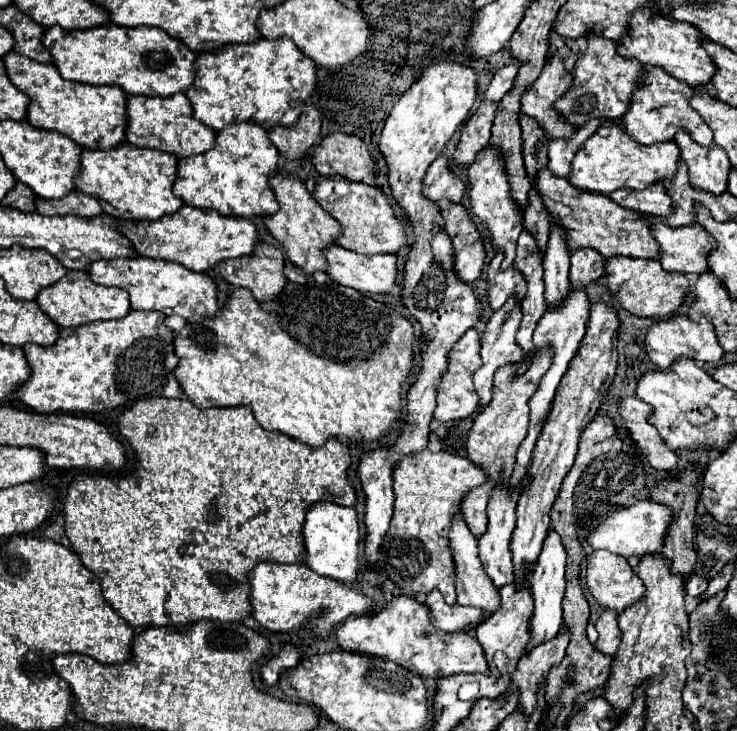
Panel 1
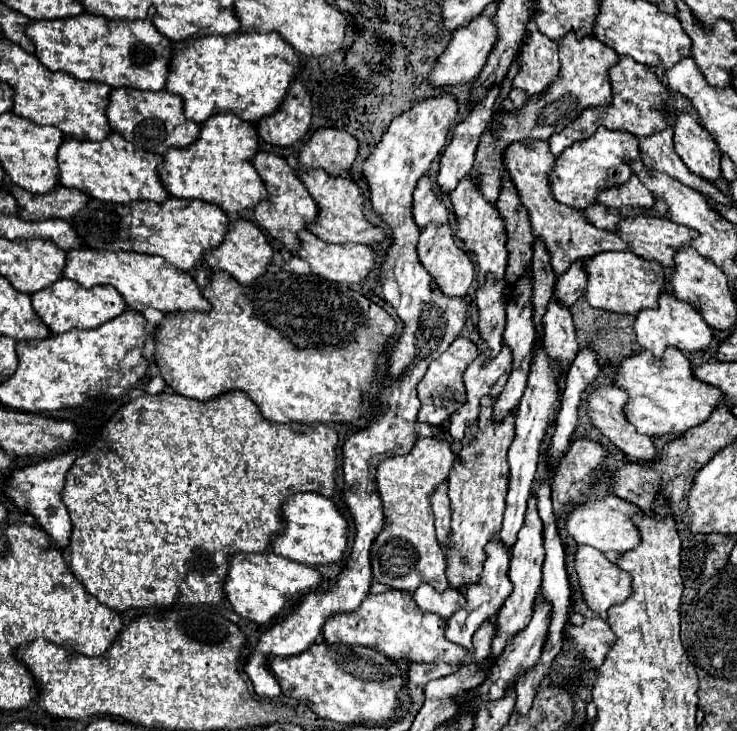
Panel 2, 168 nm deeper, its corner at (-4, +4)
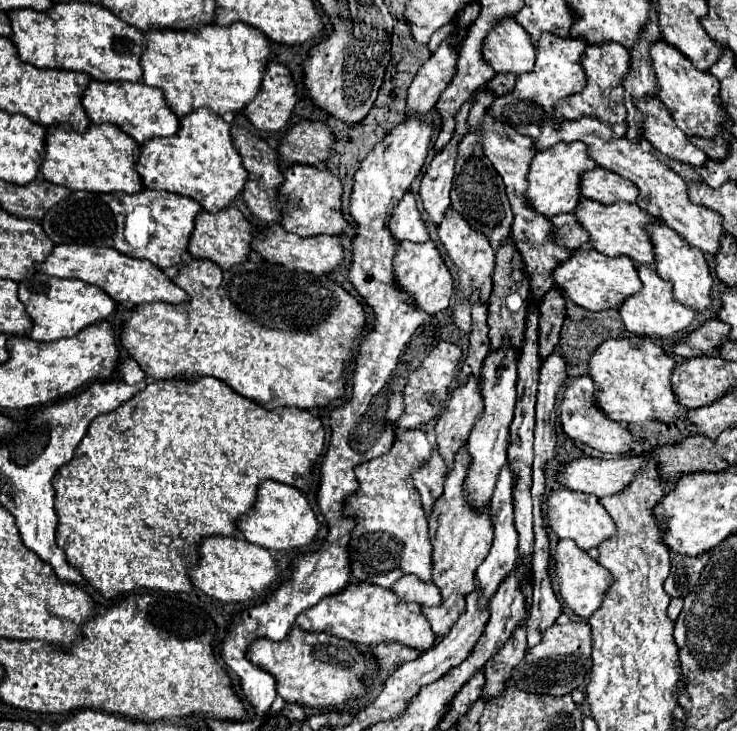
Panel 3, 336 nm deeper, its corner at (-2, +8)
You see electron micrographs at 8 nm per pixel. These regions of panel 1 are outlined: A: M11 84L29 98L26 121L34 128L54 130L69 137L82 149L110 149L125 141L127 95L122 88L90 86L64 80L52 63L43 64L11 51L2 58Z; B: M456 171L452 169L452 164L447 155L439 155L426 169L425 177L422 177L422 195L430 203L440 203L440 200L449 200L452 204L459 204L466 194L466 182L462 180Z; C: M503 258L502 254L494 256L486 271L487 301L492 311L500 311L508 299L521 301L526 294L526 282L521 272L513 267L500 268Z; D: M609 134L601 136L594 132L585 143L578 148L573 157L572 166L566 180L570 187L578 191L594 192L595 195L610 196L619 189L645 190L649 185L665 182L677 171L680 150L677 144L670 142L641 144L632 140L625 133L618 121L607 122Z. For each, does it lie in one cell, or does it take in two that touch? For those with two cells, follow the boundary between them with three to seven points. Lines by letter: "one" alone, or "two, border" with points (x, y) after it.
A: one
B: one
C: one
D: one

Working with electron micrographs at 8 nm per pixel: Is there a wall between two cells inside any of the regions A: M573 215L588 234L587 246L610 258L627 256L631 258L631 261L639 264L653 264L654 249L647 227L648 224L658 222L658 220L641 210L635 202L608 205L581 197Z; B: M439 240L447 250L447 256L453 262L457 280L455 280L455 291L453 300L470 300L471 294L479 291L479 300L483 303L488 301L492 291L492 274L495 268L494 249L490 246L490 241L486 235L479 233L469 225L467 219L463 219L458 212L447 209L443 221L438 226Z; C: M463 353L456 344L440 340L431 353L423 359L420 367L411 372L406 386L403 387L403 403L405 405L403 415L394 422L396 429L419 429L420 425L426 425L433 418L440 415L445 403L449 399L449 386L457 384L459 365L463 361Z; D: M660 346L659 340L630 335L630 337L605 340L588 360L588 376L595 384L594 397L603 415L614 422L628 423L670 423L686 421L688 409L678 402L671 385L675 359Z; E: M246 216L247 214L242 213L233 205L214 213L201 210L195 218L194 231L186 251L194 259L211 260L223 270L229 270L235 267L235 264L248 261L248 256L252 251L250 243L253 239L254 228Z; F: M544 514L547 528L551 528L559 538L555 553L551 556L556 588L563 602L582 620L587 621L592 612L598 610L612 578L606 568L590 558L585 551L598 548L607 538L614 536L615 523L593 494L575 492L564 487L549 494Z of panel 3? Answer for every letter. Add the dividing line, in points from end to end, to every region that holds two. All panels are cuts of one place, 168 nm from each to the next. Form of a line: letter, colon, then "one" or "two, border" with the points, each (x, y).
A: one
B: one
C: one
D: one
E: one
F: two, border (559, 539), (570, 539), (585, 550)

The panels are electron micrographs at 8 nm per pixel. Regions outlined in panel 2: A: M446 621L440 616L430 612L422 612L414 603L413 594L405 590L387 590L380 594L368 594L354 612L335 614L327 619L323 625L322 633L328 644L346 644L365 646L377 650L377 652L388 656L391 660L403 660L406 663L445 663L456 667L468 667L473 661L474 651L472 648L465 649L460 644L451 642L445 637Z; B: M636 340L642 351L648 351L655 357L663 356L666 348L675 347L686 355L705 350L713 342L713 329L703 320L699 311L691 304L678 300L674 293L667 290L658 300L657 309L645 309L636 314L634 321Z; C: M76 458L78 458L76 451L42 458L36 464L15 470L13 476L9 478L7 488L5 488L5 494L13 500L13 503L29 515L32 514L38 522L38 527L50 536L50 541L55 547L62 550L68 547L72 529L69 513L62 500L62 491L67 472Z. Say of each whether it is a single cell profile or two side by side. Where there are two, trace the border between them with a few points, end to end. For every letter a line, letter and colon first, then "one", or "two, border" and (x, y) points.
A: one
B: one
C: one

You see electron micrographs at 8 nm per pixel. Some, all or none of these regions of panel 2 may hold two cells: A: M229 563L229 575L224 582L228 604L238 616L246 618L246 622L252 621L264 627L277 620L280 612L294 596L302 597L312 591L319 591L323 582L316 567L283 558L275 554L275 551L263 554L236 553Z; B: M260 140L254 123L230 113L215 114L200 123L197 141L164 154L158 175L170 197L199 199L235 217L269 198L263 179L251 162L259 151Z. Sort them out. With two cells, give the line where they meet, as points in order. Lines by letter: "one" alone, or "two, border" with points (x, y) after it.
A: one
B: one

